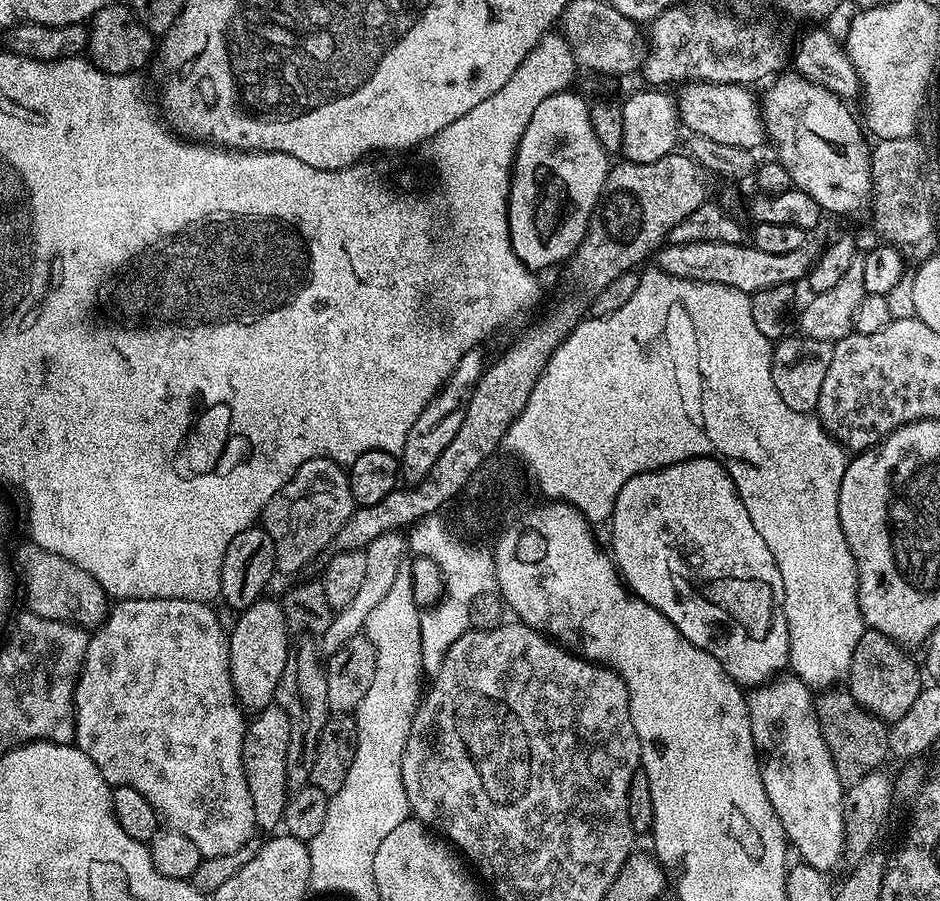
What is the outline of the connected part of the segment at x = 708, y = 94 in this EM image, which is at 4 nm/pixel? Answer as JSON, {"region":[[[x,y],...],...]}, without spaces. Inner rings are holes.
{"region":[[[701,80],[685,83],[678,92],[680,123],[693,136],[701,135],[711,141],[722,142],[723,145],[756,150],[760,143],[765,143],[766,133],[761,101],[752,92],[755,91],[743,84],[707,84]]]}

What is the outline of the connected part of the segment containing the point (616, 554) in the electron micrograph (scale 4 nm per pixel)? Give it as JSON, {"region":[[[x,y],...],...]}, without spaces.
{"region":[[[699,456],[630,478],[614,502],[610,527],[610,555],[632,595],[666,614],[682,638],[718,658],[735,684],[755,690],[789,667],[790,638],[778,562],[750,522],[736,483],[720,461]]]}

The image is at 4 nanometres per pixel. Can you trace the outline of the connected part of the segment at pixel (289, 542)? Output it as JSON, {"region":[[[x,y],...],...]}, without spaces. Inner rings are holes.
{"region":[[[325,456],[302,462],[302,466],[270,498],[262,513],[262,527],[270,534],[276,551],[276,572],[300,572],[327,544],[336,539],[338,530],[352,517],[354,501],[349,473]]]}

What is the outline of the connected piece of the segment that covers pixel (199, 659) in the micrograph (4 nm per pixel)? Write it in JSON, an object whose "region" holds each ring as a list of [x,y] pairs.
{"region":[[[116,600],[109,607],[108,617],[104,619],[103,624],[95,629],[88,637],[88,649],[86,650],[86,658],[84,659],[84,669],[80,672],[80,677],[76,683],[76,738],[74,741],[76,747],[82,750],[82,754],[86,754],[86,758],[90,758],[90,762],[94,762],[94,766],[98,766],[98,770],[107,784],[117,788],[133,788],[134,790],[138,790],[138,794],[142,794],[142,798],[146,798],[146,802],[150,802],[150,806],[154,806],[154,810],[161,821],[178,834],[186,834],[186,838],[190,838],[190,842],[194,842],[194,846],[198,846],[201,857],[204,858],[221,856],[222,854],[234,854],[234,850],[238,850],[246,841],[253,839],[254,833],[257,831],[256,819],[254,818],[254,806],[250,802],[250,790],[246,782],[246,774],[244,773],[244,729],[246,727],[246,712],[238,703],[235,688],[232,685],[230,646],[228,645],[229,633],[226,631],[226,628],[220,625],[220,620],[216,617],[216,612],[212,607],[213,605],[211,603],[202,600]]]}

